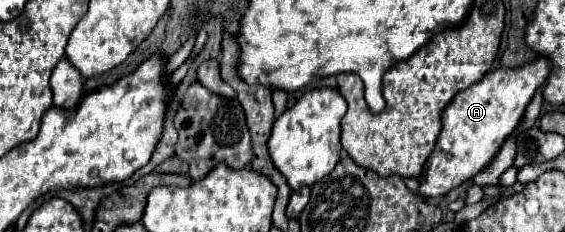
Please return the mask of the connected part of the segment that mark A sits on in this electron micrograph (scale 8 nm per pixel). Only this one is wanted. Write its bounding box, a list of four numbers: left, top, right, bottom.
[418,57,548,199]

